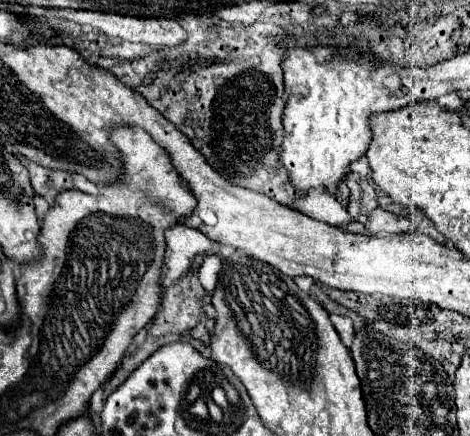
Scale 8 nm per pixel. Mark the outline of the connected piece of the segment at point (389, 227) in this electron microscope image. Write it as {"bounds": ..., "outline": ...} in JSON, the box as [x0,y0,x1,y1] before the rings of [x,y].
{"bounds":[365,209,413,235],"outline":[[[375,209],[369,213],[369,221],[365,225],[369,235],[377,233],[407,233],[413,229],[413,223],[403,215],[393,215],[383,209]]]}

